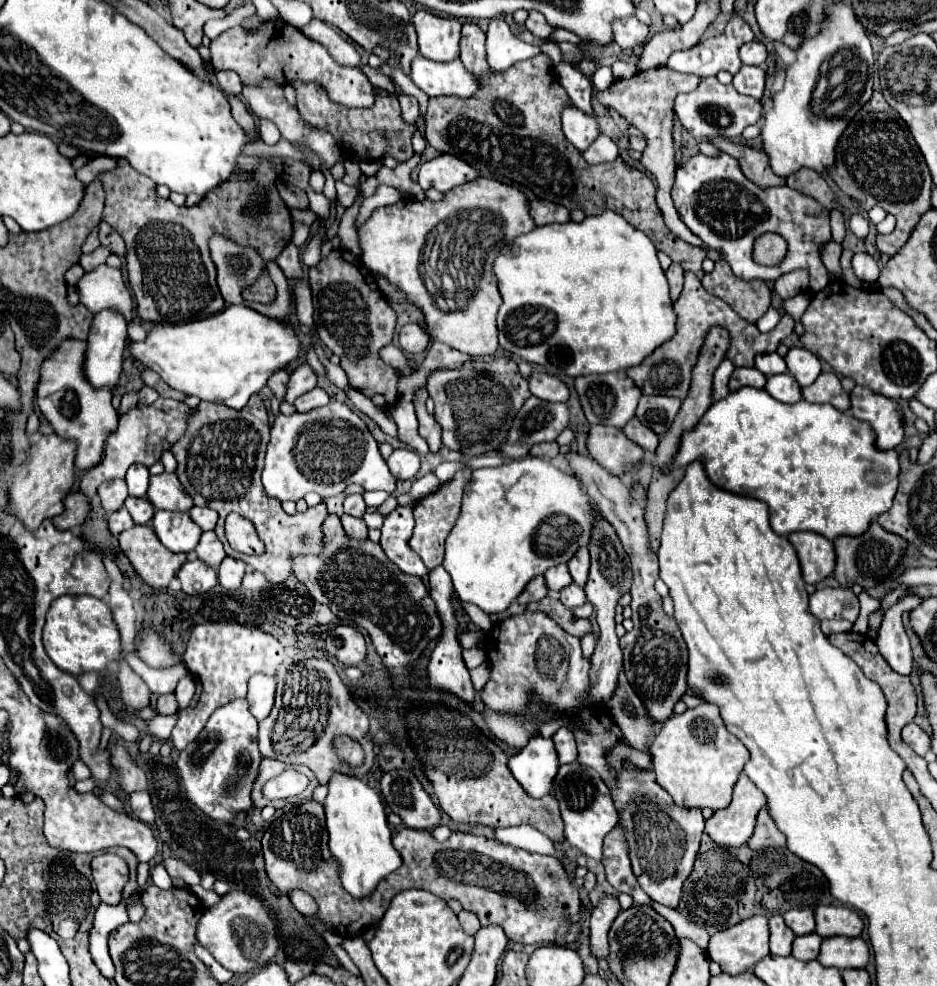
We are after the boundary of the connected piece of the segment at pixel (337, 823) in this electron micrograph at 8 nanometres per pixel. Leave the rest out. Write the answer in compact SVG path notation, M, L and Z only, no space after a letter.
M332 773L324 811L326 827L330 833L330 851L338 861L340 877L348 893L352 893L354 897L368 895L372 889L376 889L376 883L380 879L384 879L388 873L396 871L402 865L400 855L392 847L384 803L376 789L356 777Z

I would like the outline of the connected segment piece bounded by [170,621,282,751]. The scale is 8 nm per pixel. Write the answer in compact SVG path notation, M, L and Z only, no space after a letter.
M204 621L197 623L192 629L184 663L196 679L196 695L186 711L180 711L178 721L172 729L172 747L182 751L188 743L192 743L198 733L204 729L208 717L222 705L232 699L244 699L248 691L248 682L254 673L264 673L274 677L276 667L280 663L280 643L262 629L246 627L237 621Z

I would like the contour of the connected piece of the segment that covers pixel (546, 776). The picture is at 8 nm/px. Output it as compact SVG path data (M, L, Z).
M536 737L508 759L508 767L530 797L542 799L552 791L560 763L552 739Z

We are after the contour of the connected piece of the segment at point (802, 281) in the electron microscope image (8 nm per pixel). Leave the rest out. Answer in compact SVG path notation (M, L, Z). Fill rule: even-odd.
M796 269L796 271L790 271L782 277L778 277L774 283L774 289L782 299L790 299L790 297L796 297L796 295L808 291L808 283L810 283L808 279L810 279L810 275L806 269Z

